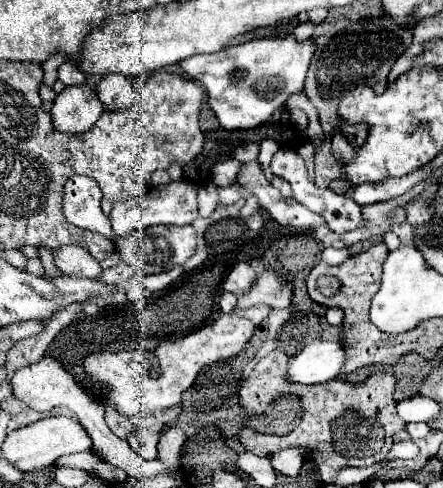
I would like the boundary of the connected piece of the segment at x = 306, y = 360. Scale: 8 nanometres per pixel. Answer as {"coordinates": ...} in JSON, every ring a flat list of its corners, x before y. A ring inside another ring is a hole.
{"coordinates":[[315,340,305,346,299,356,289,360,289,380,301,384,321,384,335,380,345,366,345,350,341,342]]}

